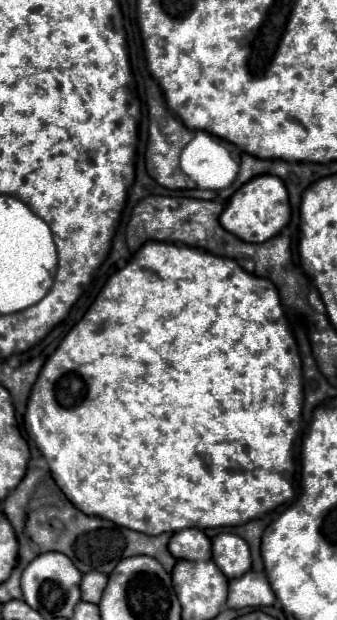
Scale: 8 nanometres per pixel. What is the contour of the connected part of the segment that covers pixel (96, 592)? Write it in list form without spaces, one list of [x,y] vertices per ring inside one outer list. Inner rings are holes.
[[[88,572],[82,576],[80,582],[80,590],[82,590],[82,600],[84,602],[92,602],[98,604],[100,596],[104,592],[104,584],[108,582],[108,578],[102,572]]]

